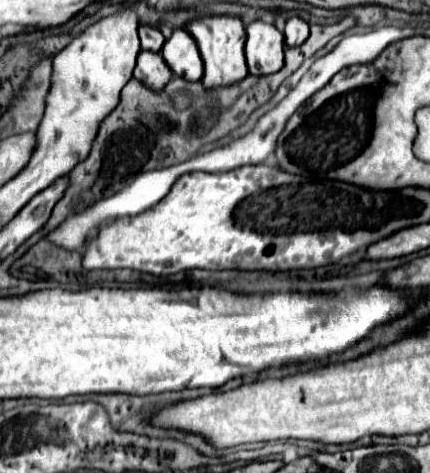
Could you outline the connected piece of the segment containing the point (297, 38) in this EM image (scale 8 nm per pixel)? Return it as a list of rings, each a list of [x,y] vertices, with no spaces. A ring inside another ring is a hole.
[[[291,16],[285,24],[283,34],[285,34],[285,44],[287,46],[301,46],[309,36],[309,24],[299,16]]]

